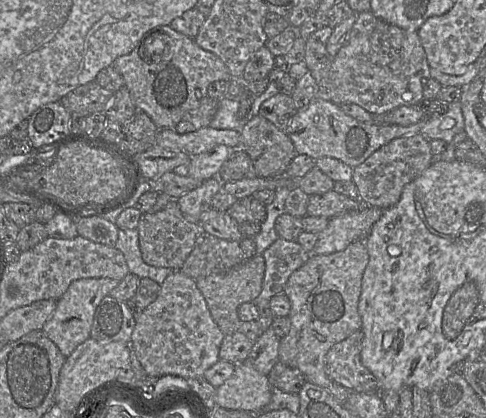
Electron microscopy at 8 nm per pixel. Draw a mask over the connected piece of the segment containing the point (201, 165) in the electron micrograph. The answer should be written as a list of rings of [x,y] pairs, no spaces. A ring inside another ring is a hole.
[[[219,145],[208,152],[193,156],[188,164],[188,176],[199,181],[217,177],[222,165],[234,150],[225,145]]]

